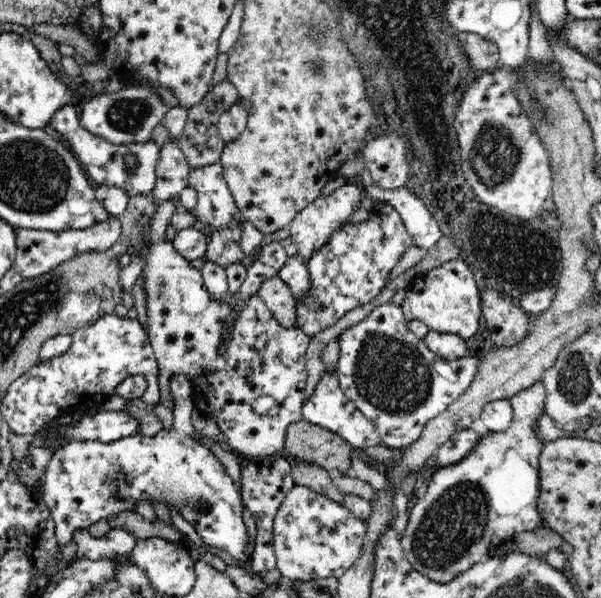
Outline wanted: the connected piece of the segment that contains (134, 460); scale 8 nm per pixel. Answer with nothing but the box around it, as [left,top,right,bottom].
[40,376,252,565]

